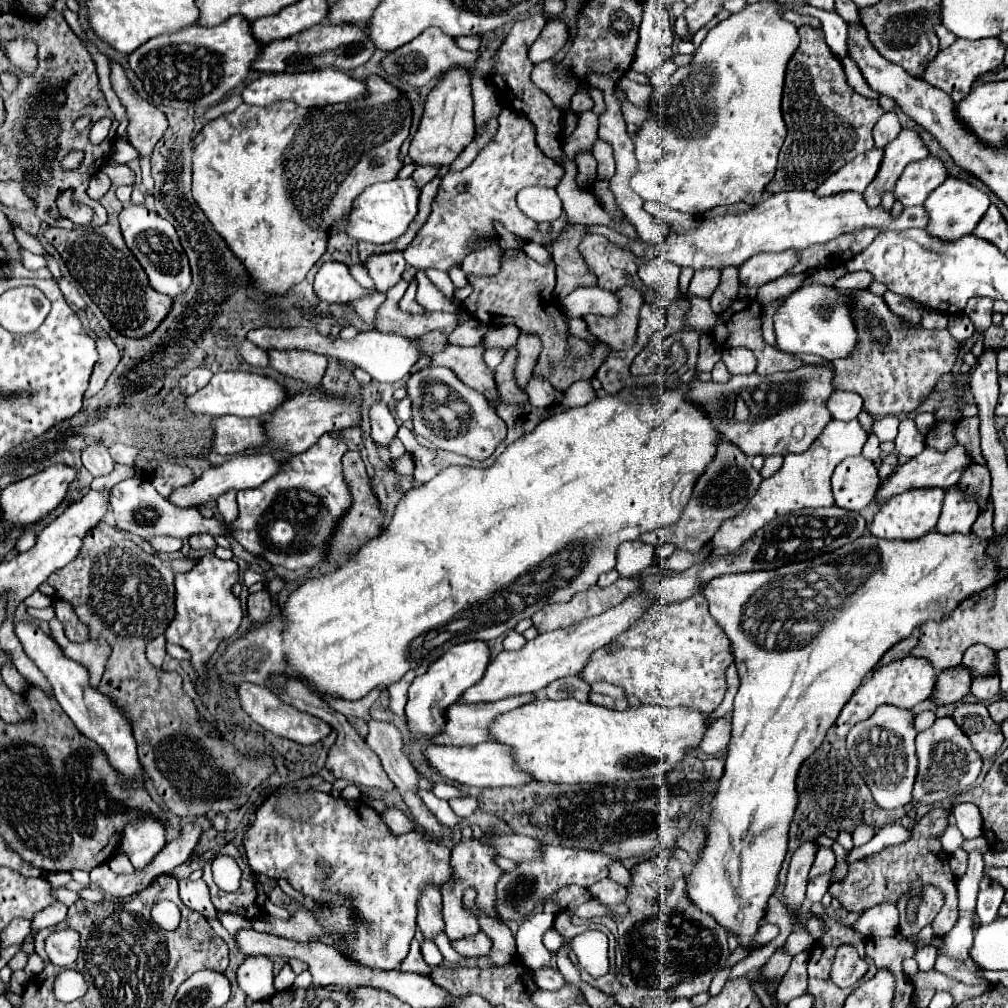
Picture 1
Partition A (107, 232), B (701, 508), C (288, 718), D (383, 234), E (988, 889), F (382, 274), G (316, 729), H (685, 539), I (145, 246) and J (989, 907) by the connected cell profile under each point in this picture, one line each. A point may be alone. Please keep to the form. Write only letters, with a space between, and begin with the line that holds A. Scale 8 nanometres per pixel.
A
B H
C G
D
E J
F
I

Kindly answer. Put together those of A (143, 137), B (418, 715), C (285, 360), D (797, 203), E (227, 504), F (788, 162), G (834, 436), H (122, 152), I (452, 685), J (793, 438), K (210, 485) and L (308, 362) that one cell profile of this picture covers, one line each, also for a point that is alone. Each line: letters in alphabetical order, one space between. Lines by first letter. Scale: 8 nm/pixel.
A
B I
C L
D
E
F
G
H
J
K

